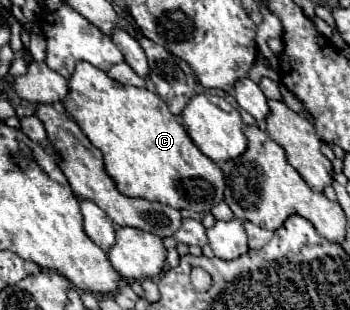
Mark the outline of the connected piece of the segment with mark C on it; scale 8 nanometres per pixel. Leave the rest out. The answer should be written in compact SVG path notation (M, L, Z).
M80 61L76 65L74 75L68 79L68 87L70 91L62 101L64 109L72 115L76 125L90 139L90 143L102 151L104 169L122 195L160 201L174 209L190 209L198 213L208 213L216 203L222 201L224 175L220 167L192 143L184 125L168 111L168 105L156 93L122 85L86 61Z

